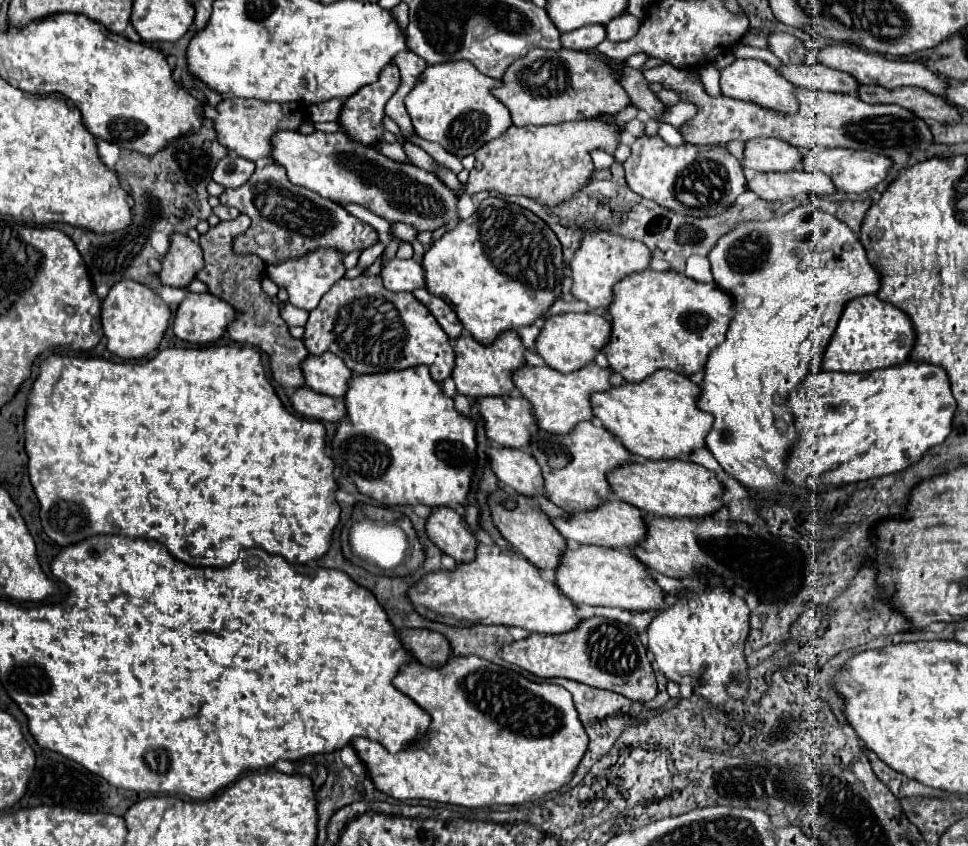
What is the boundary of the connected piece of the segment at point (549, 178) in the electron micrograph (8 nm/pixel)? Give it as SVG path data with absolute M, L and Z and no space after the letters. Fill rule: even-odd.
M576 120L554 126L510 126L496 140L486 142L474 152L476 164L458 196L476 194L480 190L528 196L546 206L556 206L562 200L574 196L576 188L588 182L594 172L590 152L602 148L614 152L618 146L620 130L618 124L606 124L602 120Z

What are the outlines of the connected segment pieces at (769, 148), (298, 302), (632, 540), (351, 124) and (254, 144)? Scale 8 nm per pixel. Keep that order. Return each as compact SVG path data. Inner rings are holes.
M752 138L744 144L742 166L756 172L788 172L802 168L802 152L778 138Z
M318 248L314 252L300 256L300 258L292 258L282 264L270 266L270 278L276 282L276 286L280 286L288 292L292 306L310 312L318 306L320 298L330 290L330 286L344 276L346 268L342 264L342 258L344 258L342 252L336 252L332 248Z
M618 498L606 500L604 504L596 506L594 510L572 512L570 516L562 516L562 518L550 518L550 522L566 540L576 542L576 544L594 544L594 546L628 550L644 536L644 520L642 520L640 510Z
M386 64L386 68L382 68L382 74L378 76L378 82L368 84L366 88L360 88L354 96L350 96L342 108L340 108L340 116L338 116L338 124L342 128L342 132L358 142L358 144L366 144L366 146L376 146L378 142L382 142L382 118L384 118L384 106L390 100L390 96L398 90L400 84L400 76L398 76L398 68L394 64Z
M224 98L216 104L218 116L214 118L214 130L218 142L236 152L242 158L248 158L252 162L266 158L270 154L270 136L278 130L298 130L304 122L306 108L298 102L286 102L286 104L268 104L260 100L246 100L246 98Z

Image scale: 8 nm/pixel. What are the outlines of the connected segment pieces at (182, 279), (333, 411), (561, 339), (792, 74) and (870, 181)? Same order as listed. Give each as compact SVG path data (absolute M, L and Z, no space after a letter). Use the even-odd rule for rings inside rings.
M174 232L170 234L170 248L160 262L162 270L158 276L162 284L184 288L202 268L202 250L186 234Z
M308 386L296 388L294 394L290 396L292 408L310 420L320 420L320 422L338 422L346 414L346 406L338 398L330 398L326 394L318 394L310 390Z
M556 314L546 316L544 326L536 338L536 354L544 358L544 362L558 372L574 372L600 352L600 348L610 338L610 322L598 314Z
M788 64L780 66L778 72L800 88L810 90L826 90L826 92L844 92L844 94L856 94L858 82L852 76L846 76L844 72L826 68L822 64L810 66L810 64Z
M812 148L804 152L804 170L806 172L822 172L832 178L838 192L866 192L872 190L878 182L882 182L892 166L892 160L882 154L850 150L850 148Z

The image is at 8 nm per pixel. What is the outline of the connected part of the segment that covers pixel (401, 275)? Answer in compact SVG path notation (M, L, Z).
M392 258L384 262L380 278L384 282L384 288L388 288L390 292L412 292L414 288L424 286L422 266L414 260Z

